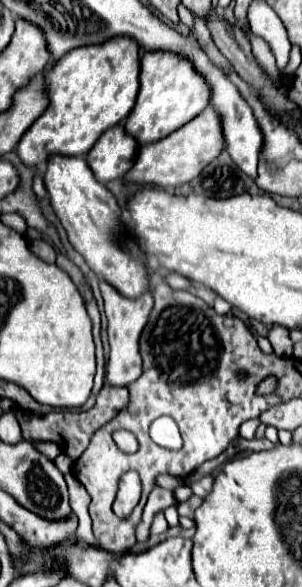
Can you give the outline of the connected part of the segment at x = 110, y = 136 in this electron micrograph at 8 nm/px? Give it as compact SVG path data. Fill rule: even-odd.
M117 123L99 137L99 141L87 153L87 163L97 181L107 183L121 179L133 167L135 155L137 139L125 133L125 123Z

